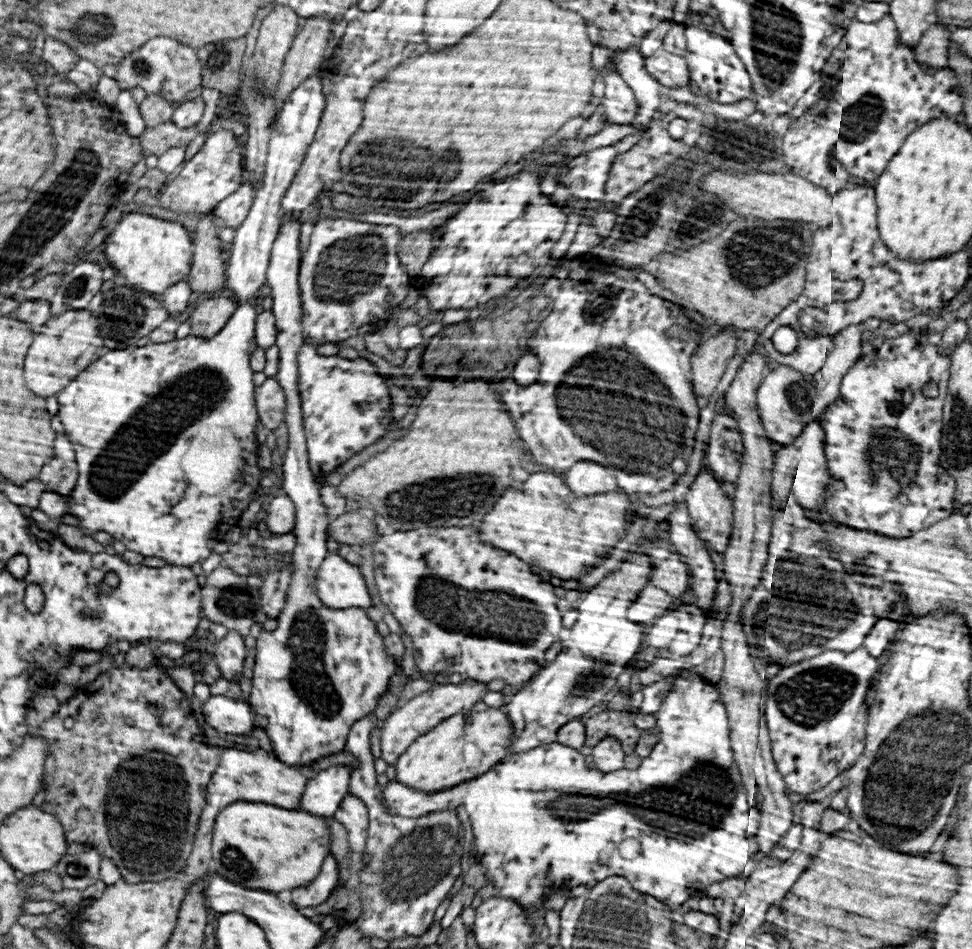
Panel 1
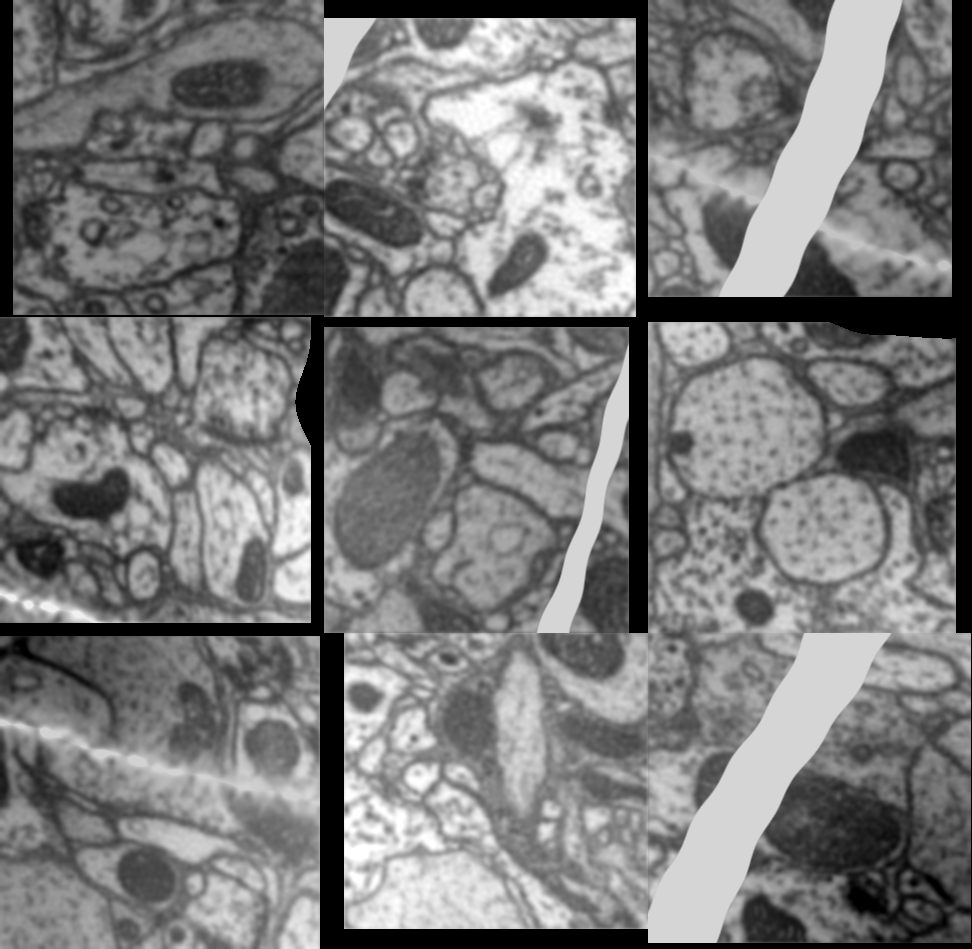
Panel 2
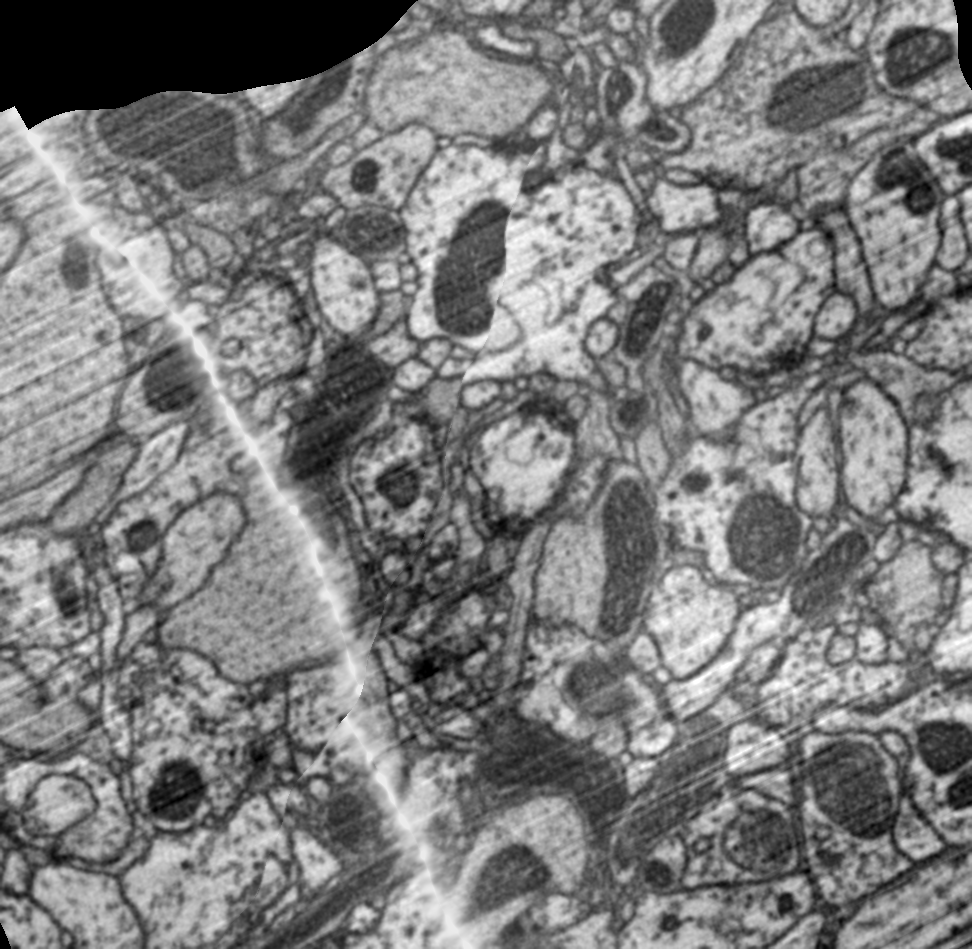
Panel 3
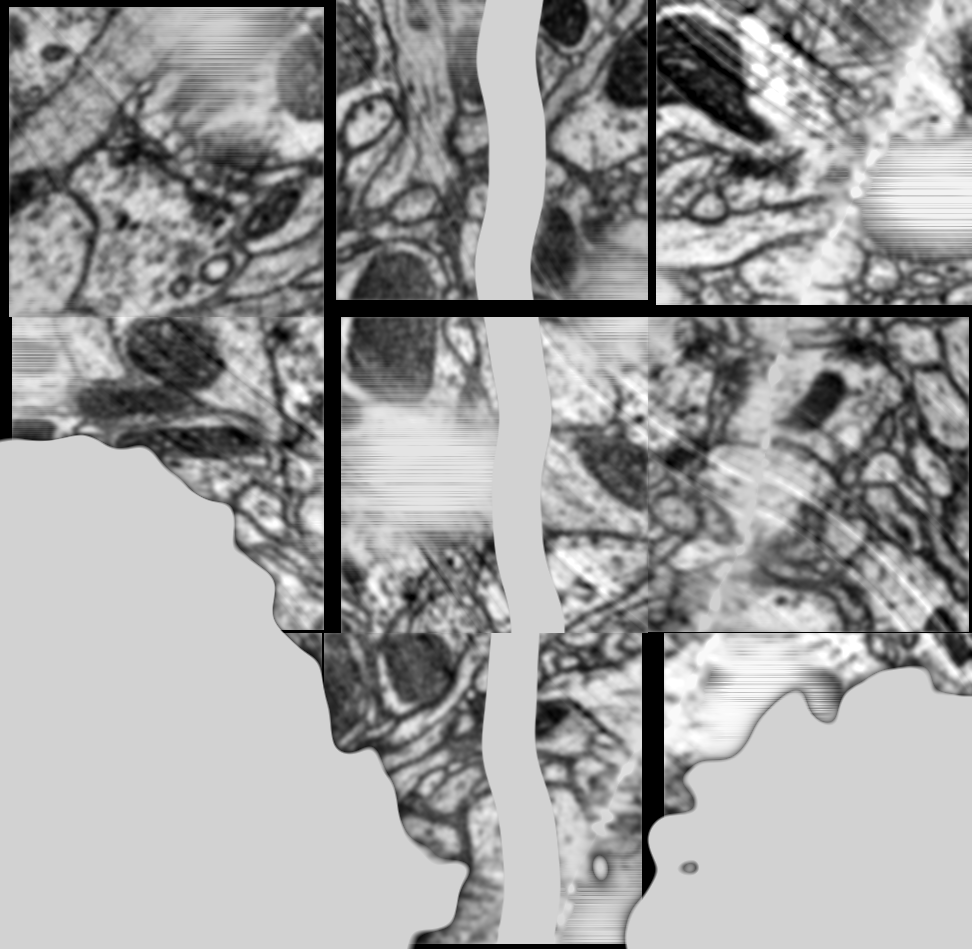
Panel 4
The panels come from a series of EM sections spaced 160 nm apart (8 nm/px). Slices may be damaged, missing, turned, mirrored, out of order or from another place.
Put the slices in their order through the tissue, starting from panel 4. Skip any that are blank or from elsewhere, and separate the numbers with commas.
4, 1, 2, 3

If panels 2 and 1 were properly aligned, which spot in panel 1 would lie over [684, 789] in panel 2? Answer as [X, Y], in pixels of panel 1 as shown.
[942, 691]

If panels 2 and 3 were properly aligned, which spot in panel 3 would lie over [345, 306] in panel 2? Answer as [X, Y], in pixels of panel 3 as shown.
[786, 489]

